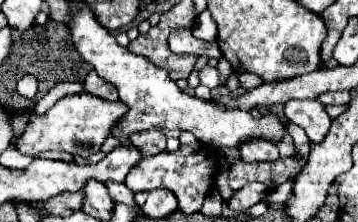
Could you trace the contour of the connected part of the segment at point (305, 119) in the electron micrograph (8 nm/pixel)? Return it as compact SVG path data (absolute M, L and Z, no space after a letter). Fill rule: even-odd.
M291 100L285 104L285 116L305 130L311 144L323 142L331 126L331 118L319 100Z

